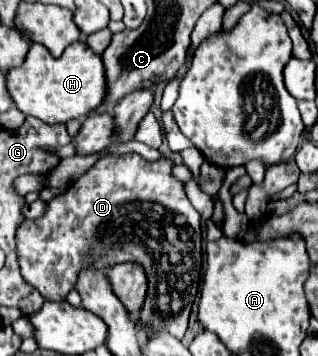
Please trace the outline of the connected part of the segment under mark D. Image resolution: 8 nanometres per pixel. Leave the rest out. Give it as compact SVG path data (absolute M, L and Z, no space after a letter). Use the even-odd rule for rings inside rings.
M136 153L108 155L96 161L78 181L64 193L48 201L42 217L22 221L16 233L18 261L22 277L40 291L46 301L64 301L68 291L74 289L80 269L94 265L106 267L124 261L136 261L146 269L148 295L140 311L142 319L168 329L174 337L182 339L188 327L188 315L198 291L202 269L202 229L200 213L190 205L184 183L172 177L172 163L166 159L146 161Z

